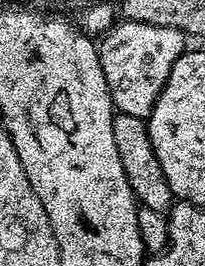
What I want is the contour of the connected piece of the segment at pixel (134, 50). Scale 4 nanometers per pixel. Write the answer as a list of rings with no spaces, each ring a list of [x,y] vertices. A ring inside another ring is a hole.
[[[127,20],[114,24],[99,41],[101,66],[114,110],[148,119],[167,83],[167,75],[171,75],[171,67],[175,67],[175,59],[187,51],[185,41],[186,34],[175,28]]]

